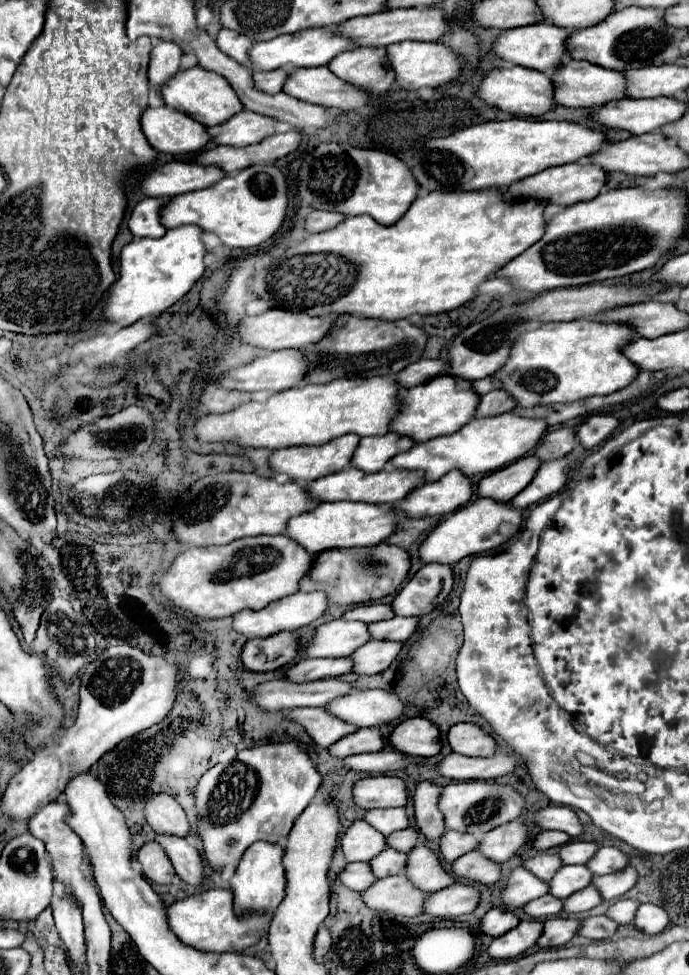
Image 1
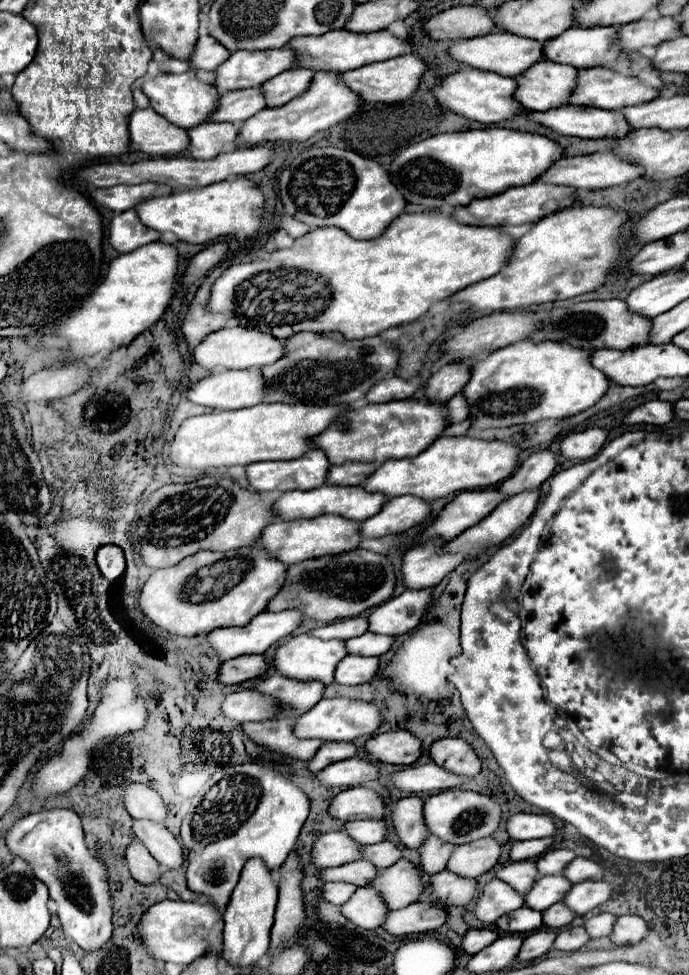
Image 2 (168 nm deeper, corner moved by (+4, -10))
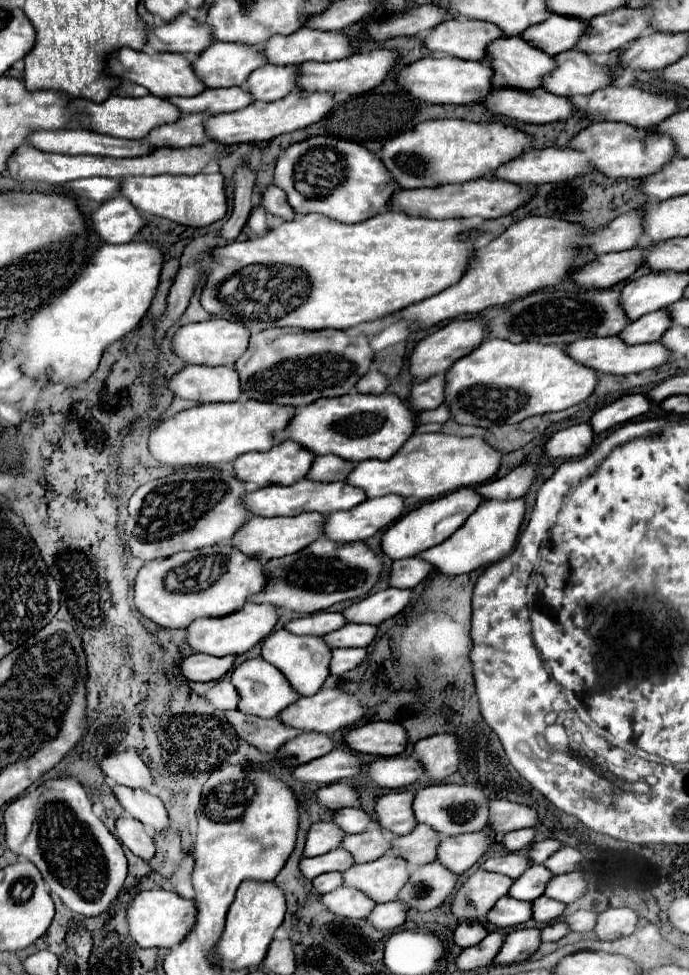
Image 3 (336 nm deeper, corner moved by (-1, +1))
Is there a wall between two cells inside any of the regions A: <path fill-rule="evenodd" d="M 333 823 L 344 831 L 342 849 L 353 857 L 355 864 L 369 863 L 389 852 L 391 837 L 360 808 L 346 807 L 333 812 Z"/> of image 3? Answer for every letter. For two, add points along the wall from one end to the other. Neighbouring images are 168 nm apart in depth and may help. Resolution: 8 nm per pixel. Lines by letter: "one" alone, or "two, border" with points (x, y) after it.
A: two, border (373, 826), (361, 832), (345, 834)

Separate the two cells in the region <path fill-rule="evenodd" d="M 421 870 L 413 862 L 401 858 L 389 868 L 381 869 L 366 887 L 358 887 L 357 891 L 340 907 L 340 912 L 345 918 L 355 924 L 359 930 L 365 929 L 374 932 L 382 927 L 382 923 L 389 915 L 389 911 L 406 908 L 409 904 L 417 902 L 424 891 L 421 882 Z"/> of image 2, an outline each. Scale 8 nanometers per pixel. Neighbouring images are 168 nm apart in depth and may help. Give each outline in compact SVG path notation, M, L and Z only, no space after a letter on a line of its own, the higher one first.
M401 858L389 868L381 869L367 886L381 895L389 911L399 910L417 902L426 891L420 872L413 862Z
M358 887L357 891L340 907L345 918L355 924L359 930L374 932L382 927L389 915L389 907L382 901L381 895L373 887Z

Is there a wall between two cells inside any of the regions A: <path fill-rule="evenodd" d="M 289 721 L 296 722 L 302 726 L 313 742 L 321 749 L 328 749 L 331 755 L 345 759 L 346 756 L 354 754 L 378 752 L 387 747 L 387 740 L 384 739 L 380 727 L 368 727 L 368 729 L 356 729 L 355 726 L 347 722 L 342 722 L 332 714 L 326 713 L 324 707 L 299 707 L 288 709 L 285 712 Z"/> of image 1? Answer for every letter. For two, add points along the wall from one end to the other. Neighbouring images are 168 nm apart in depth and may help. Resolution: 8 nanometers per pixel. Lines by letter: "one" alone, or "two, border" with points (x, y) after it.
A: two, border (355, 728), (351, 733), (346, 733), (337, 739), (328, 749)

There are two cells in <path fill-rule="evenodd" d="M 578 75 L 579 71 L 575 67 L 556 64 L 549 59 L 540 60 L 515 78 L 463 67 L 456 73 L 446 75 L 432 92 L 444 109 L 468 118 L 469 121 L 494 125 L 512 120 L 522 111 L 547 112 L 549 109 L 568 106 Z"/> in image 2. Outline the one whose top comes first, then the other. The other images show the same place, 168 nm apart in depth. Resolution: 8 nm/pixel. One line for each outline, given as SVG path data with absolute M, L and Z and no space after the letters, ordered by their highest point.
M543 59L515 77L518 84L515 98L524 111L547 112L568 106L577 84L579 71L575 67Z
M463 67L460 71L446 75L441 83L432 90L435 99L442 104L444 109L451 110L455 114L476 120L482 124L497 124L506 122L518 116L524 108L515 98L515 90L518 84L513 77L501 76L486 70Z

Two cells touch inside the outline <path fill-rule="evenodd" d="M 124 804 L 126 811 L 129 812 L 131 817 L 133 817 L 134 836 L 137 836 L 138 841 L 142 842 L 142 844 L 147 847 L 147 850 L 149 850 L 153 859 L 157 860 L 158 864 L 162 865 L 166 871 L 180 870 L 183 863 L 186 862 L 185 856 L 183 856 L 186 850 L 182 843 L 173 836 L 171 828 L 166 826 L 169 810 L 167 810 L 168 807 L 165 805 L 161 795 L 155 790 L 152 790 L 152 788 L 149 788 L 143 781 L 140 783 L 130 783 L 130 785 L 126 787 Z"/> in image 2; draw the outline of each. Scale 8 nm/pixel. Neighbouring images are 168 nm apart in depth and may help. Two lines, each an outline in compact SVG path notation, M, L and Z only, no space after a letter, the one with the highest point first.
M145 782L130 783L126 787L124 796L125 809L135 820L144 819L153 822L167 824L169 814L161 795Z
M133 819L133 833L166 871L180 870L186 862L183 856L186 850L168 826L144 819Z

